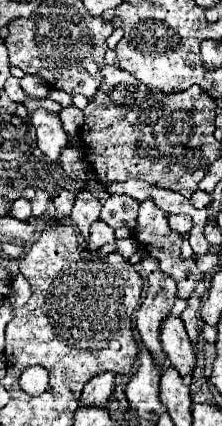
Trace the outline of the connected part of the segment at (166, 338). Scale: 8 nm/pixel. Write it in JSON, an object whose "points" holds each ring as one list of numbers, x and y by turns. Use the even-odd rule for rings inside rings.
{"points":[[169,315,167,321,163,321,163,329,159,337,161,337,163,351,167,353,173,367,179,371,179,375,181,377,191,375,195,369,195,351,185,333,181,317]]}

